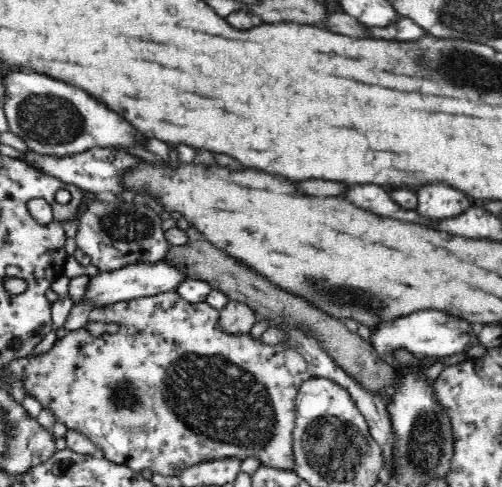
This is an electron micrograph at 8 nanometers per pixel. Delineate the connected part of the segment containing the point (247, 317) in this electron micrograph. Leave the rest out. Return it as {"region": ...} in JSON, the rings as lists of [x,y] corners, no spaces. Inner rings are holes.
{"region":[[[228,301],[219,311],[217,325],[221,332],[229,336],[247,335],[255,324],[257,312],[243,303]]]}

